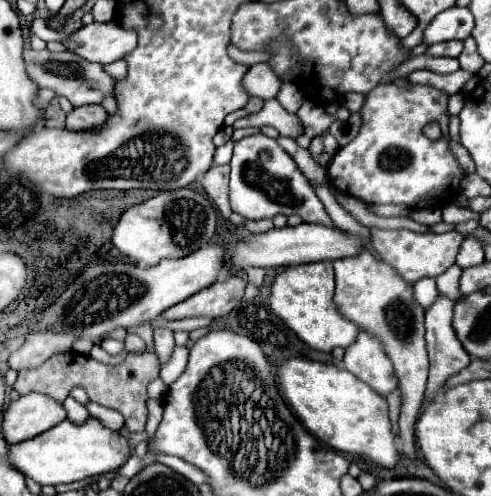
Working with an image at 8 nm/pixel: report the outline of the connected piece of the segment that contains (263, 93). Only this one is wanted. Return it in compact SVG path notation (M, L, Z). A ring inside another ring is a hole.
M266 63L252 65L246 71L242 81L244 81L244 91L248 91L250 97L260 97L264 101L276 97L278 89L280 89L278 77L270 71L270 67Z

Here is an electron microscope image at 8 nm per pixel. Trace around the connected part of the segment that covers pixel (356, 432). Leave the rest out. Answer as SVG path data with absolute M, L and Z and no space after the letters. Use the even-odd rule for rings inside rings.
M288 359L280 365L280 387L302 425L322 443L336 451L370 459L380 467L396 465L398 449L388 419L388 403L366 383L354 379L350 371L310 359Z

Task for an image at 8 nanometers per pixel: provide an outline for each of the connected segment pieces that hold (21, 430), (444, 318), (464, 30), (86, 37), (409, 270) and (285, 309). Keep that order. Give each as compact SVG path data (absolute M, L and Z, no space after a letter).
M28 393L12 401L2 413L2 433L6 443L32 439L66 419L64 407L42 393Z
M438 297L434 305L426 311L426 343L428 343L428 355L430 355L430 377L428 377L428 389L426 389L426 399L432 401L444 381L450 375L456 375L460 369L464 369L470 363L470 355L460 347L460 341L456 339L456 331L452 331L452 307L454 303L446 297Z
M450 7L448 11L442 11L432 19L428 29L424 31L424 43L432 45L438 41L450 41L450 39L466 39L472 33L474 27L472 13L468 7Z
M118 21L90 23L78 29L66 45L66 51L80 55L92 63L114 63L136 49L138 35L132 29L120 27Z
M372 227L372 247L380 255L384 263L388 263L406 283L416 283L422 277L438 277L448 267L454 265L464 235L458 231L450 231L444 235L436 233L412 233L408 229L378 229Z
M330 261L286 267L272 283L270 307L306 345L316 351L330 353L334 347L346 349L356 341L358 327L344 319L334 305L334 269Z

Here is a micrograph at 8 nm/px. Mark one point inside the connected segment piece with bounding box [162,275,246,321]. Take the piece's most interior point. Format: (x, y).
(220, 298)

